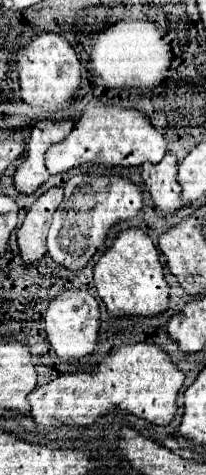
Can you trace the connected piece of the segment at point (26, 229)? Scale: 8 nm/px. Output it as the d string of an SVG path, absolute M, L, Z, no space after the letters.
M52 186L48 192L40 194L18 230L18 246L22 260L26 264L36 264L46 254L46 234L54 210L60 206L64 192L60 186Z

